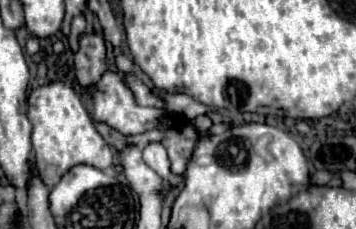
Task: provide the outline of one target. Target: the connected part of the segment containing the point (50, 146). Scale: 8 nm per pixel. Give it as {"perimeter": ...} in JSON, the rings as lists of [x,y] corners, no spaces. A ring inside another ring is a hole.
{"perimeter":[[[52,82],[32,90],[28,96],[28,118],[32,122],[32,146],[36,168],[50,190],[60,182],[64,172],[68,172],[76,164],[88,164],[100,170],[112,166],[112,148],[96,132],[94,120],[84,108],[80,94],[66,82]]]}

